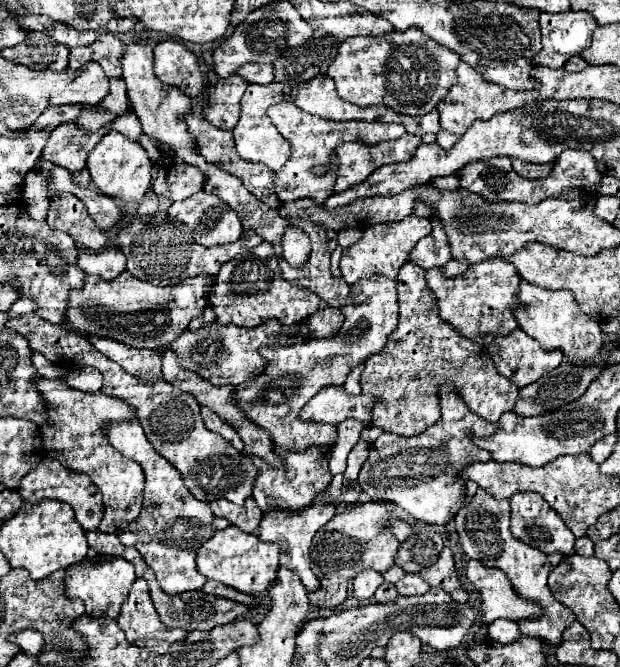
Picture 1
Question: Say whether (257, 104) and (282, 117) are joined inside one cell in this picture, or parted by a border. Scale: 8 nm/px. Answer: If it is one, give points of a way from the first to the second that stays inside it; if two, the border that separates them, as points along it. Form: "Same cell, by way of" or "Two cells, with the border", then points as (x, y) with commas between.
Two cells, with the border (276, 172), (289, 160), (291, 147), (287, 140), (279, 134), (277, 127), (269, 118), (267, 112), (273, 104), (294, 101)

